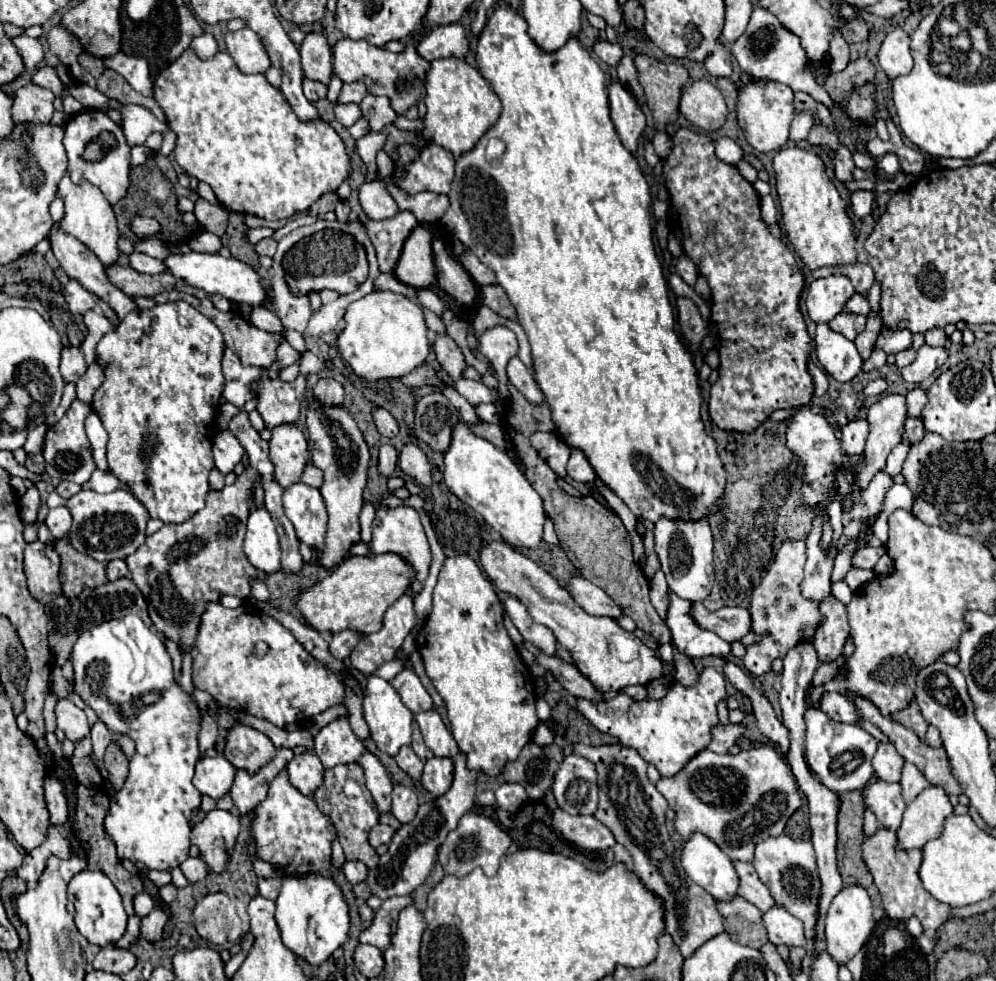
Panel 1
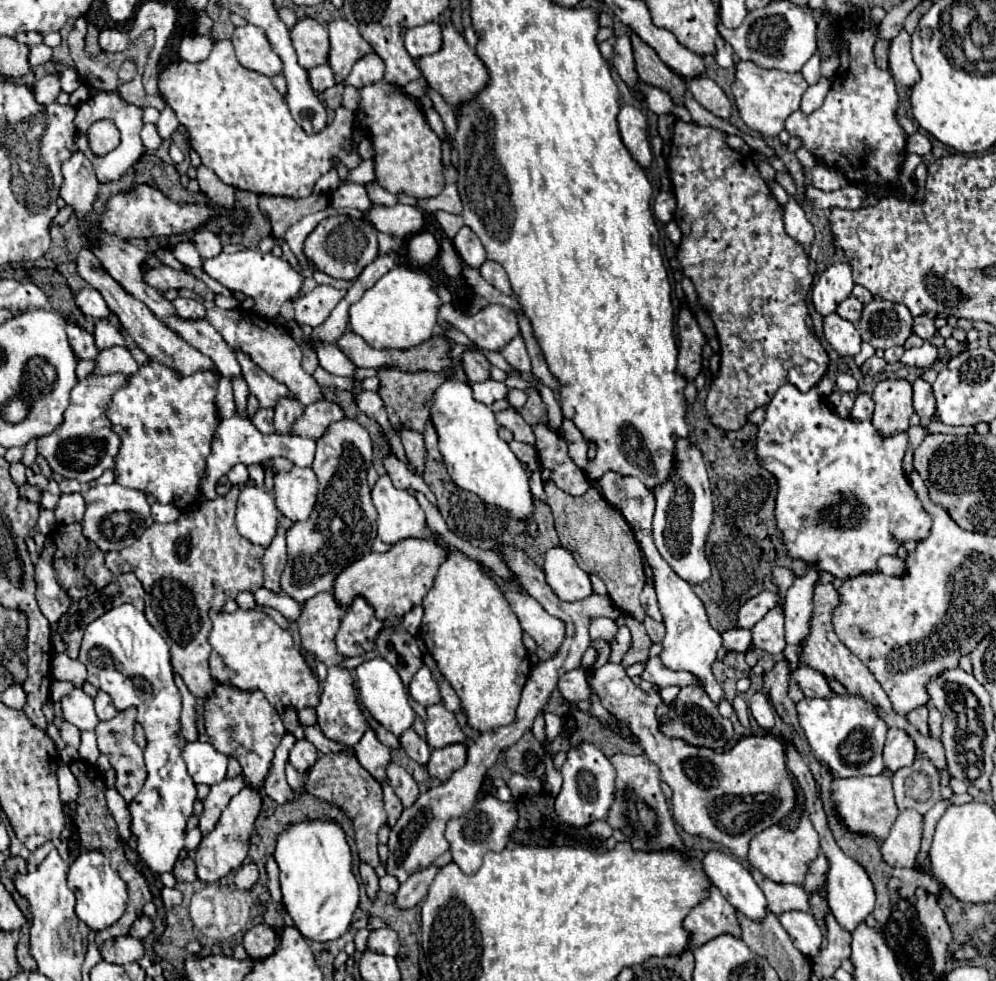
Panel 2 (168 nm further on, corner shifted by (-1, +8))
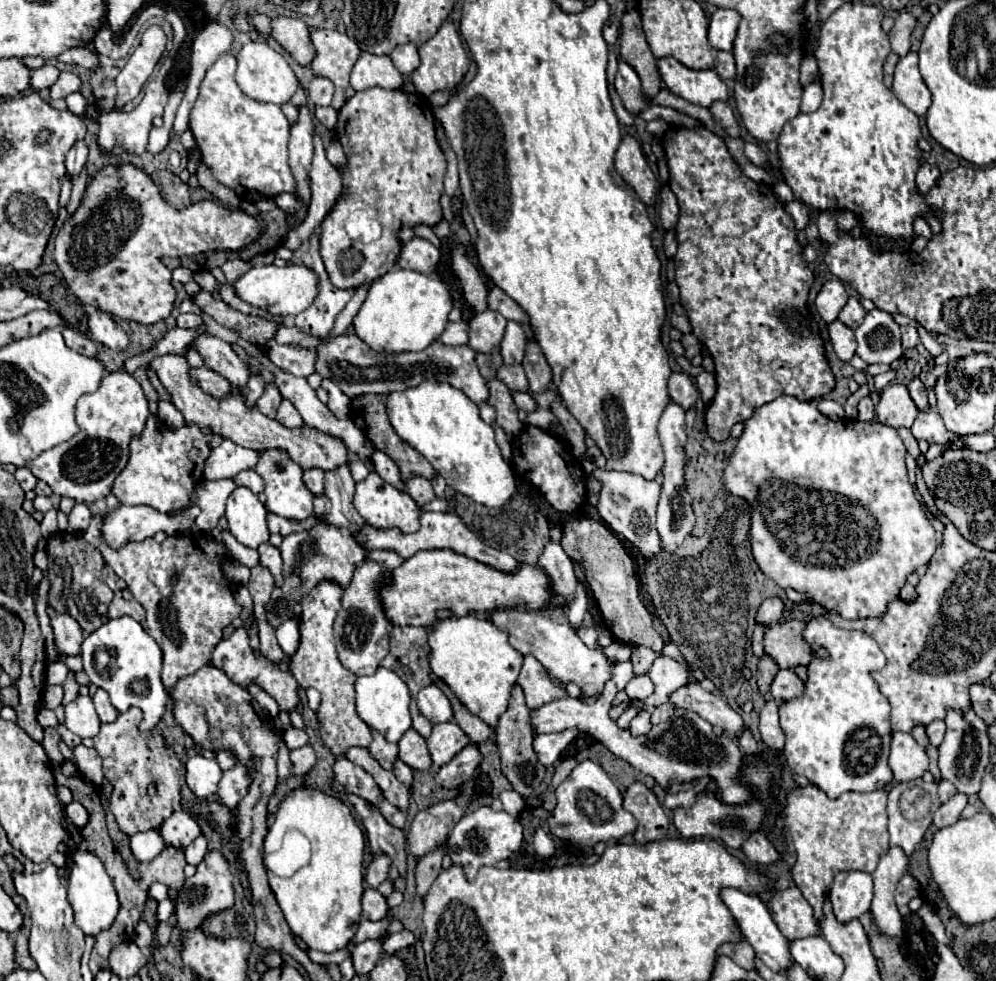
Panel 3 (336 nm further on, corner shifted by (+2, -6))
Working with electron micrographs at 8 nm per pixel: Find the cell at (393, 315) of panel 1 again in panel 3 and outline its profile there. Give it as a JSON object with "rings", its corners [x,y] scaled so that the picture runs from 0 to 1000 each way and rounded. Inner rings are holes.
{"rings":[[[395,274],[372,288],[368,305],[354,325],[354,333],[377,358],[425,358],[447,337],[453,315],[453,301],[445,286],[413,274]]]}

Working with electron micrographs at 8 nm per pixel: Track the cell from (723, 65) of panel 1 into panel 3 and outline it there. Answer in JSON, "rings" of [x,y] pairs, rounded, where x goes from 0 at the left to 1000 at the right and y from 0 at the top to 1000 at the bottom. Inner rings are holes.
{"rings":[[[722,52],[720,62],[718,62],[718,72],[722,74],[724,81],[736,81],[738,78],[738,60],[736,54]]]}

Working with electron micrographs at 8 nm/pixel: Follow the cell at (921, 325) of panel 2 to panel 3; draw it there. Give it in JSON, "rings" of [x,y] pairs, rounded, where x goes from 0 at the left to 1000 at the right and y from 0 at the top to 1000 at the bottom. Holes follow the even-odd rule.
{"rings":[[[905,333],[905,350],[907,350],[907,356],[921,354],[923,352],[921,337],[917,333]]]}

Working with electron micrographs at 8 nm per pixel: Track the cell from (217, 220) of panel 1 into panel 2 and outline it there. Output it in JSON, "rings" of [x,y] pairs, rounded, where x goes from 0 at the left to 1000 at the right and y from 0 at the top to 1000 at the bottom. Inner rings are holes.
{"rings":[[[201,168],[199,172],[199,189],[201,195],[219,211],[225,213],[233,213],[235,209],[235,191],[223,187],[215,176],[211,176],[211,172],[207,172],[205,168]]]}

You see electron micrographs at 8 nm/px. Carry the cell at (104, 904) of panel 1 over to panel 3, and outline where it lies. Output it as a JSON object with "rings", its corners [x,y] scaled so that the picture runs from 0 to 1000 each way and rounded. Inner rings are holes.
{"rings":[[[77,867],[73,872],[73,886],[69,890],[69,920],[75,929],[75,943],[85,953],[97,953],[103,947],[109,947],[119,929],[119,918],[115,904],[105,890],[103,880],[89,867]]]}

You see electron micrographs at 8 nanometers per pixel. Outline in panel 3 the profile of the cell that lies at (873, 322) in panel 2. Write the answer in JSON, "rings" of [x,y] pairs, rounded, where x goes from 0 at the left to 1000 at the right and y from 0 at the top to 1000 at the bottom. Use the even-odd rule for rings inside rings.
{"rings":[[[877,315],[870,319],[868,327],[858,335],[860,344],[860,362],[870,370],[891,370],[895,372],[899,366],[907,364],[907,354],[903,346],[903,331],[897,327],[897,323],[885,315]]]}

